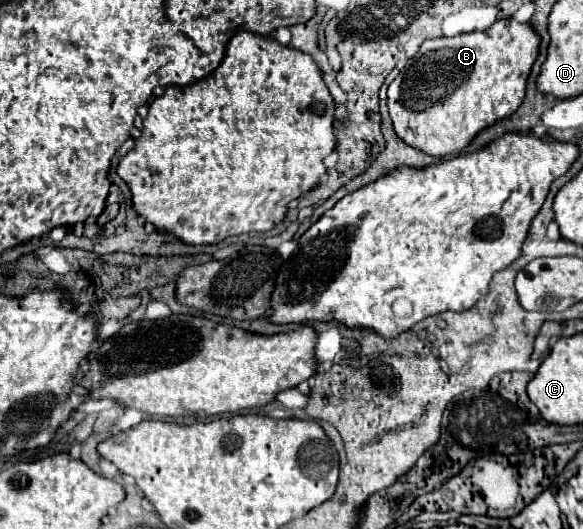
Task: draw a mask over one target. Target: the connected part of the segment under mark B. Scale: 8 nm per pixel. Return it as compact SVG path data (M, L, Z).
M515 18L497 20L493 26L481 32L425 40L419 52L407 62L407 66L399 72L387 90L389 114L397 136L401 136L409 146L419 148L431 156L461 152L479 130L511 116L521 106L529 72L539 56L539 46L541 36L533 24L517 22Z

